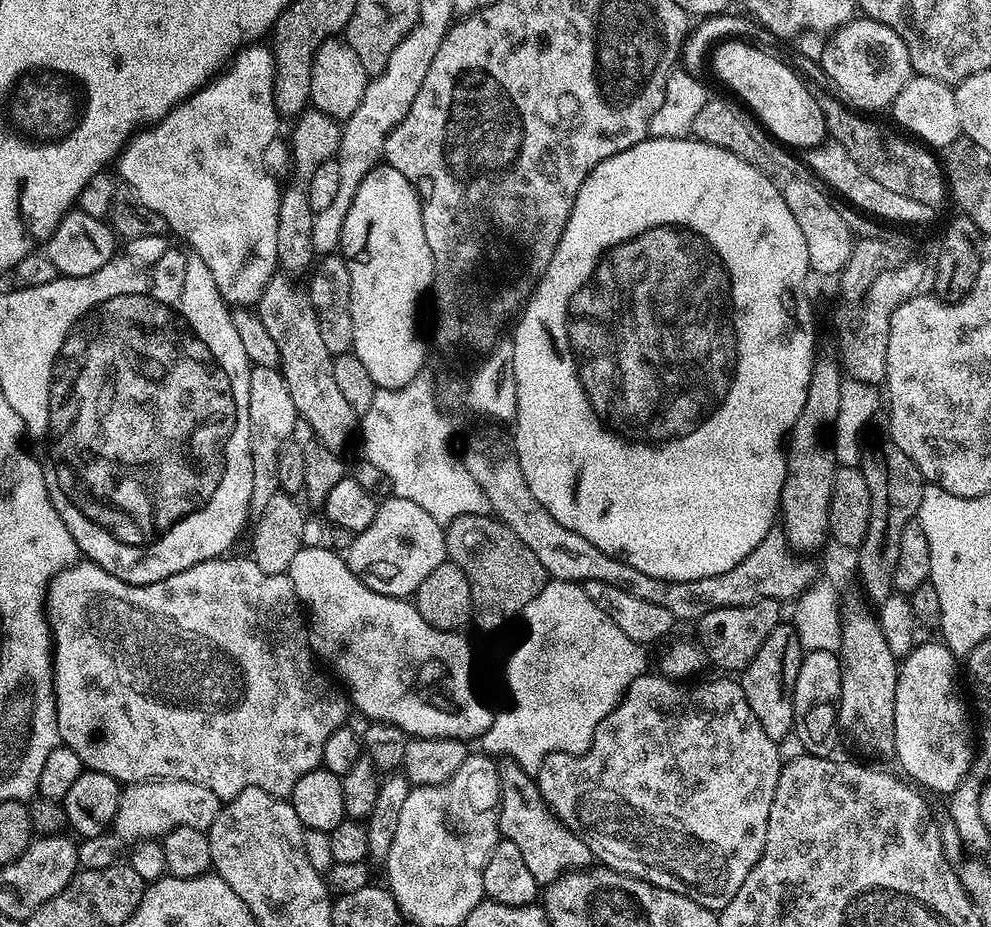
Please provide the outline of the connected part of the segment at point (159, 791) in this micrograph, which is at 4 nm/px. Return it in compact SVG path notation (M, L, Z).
M144 780L141 784L127 785L121 791L114 832L124 842L152 842L178 826L207 830L221 807L221 800L213 792L206 790L206 786L185 780Z

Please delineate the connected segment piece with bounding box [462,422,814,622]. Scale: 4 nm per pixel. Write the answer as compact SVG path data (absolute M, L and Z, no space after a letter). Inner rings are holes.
M496 422L484 423L488 424L474 429L469 434L468 445L465 446L464 452L462 451L466 470L470 470L470 478L474 478L474 482L478 482L478 486L482 486L482 494L486 494L489 509L494 513L496 519L506 526L510 526L510 530L514 530L514 534L518 534L518 538L522 538L522 542L526 542L526 546L530 546L530 550L534 550L538 562L542 562L542 566L553 580L573 582L601 580L610 586L618 586L622 590L626 590L626 594L630 594L633 598L642 598L646 602L654 602L657 606L666 606L666 610L670 610L670 614L674 614L677 621L680 622L684 622L684 620L698 622L714 610L750 606L759 600L792 602L803 594L814 580L812 564L808 561L811 559L799 558L789 548L788 540L784 536L784 529L780 526L772 527L766 534L766 538L762 538L762 542L758 546L754 546L754 550L750 550L750 554L746 554L746 558L742 558L742 562L738 562L738 566L734 566L734 570L726 570L726 574L714 574L710 578L698 578L697 580L659 580L650 574L642 574L642 570L634 570L634 566L630 566L624 560L620 560L616 556L608 556L602 550L598 550L598 546L594 546L582 534L574 534L574 530L566 530L566 526L562 526L562 522L554 522L554 518L544 509L542 502L538 502L538 498L534 498L534 494L530 494L530 486L526 486L526 474L522 474L516 445L509 429L507 432L504 429L507 427Z

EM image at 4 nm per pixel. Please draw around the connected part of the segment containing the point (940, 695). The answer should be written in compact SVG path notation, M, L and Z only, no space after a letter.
M917 643L899 665L897 697L894 698L894 760L904 767L903 775L909 781L944 794L950 794L963 782L974 757L974 732L968 729L968 712L956 689L956 664L957 657L953 656L947 644Z

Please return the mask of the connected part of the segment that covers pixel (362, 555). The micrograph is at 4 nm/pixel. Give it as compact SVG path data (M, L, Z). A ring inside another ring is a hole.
M389 495L388 500L379 501L374 522L366 526L366 530L355 533L352 545L346 550L348 568L362 581L370 590L387 596L399 596L401 598L411 597L426 582L426 574L434 570L434 566L445 563L446 549L444 547L445 529L422 506L415 502L406 502L406 498L398 498Z

